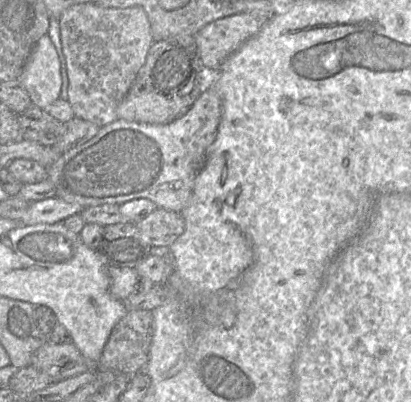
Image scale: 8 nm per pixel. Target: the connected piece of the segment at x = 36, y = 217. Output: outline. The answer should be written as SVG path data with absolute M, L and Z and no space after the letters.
M53 197L30 203L29 208L20 219L21 225L54 224L80 213L84 209L77 203L69 203Z

